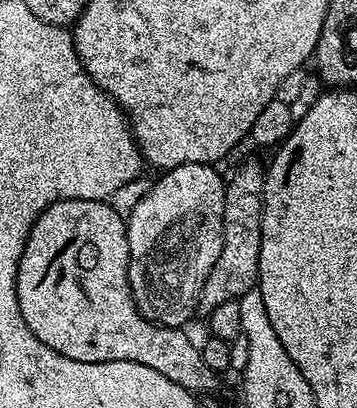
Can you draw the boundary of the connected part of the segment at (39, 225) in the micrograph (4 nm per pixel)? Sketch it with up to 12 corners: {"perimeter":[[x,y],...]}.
{"perimeter":[[62,200],[18,264],[26,328],[83,362],[134,361],[193,392],[217,375],[147,322],[128,227]]}

